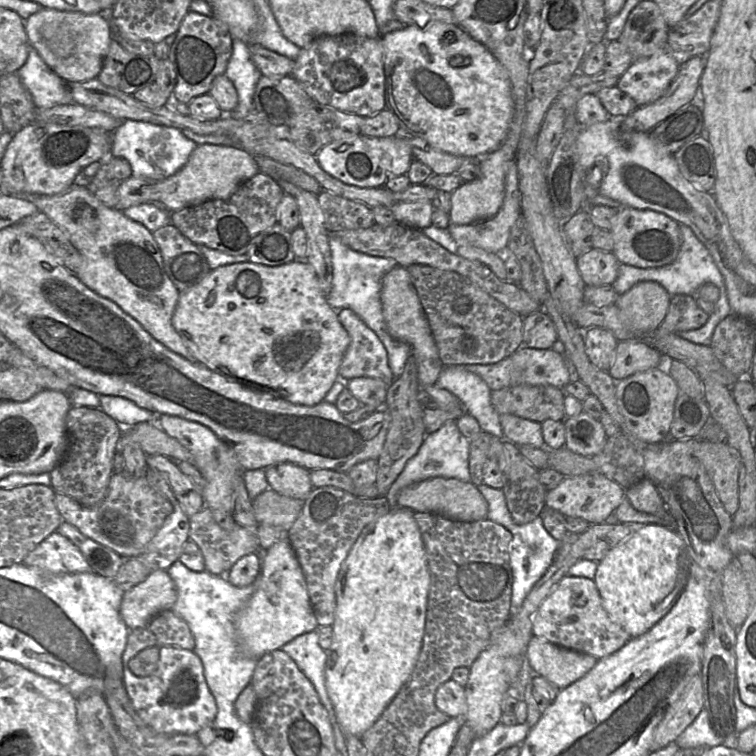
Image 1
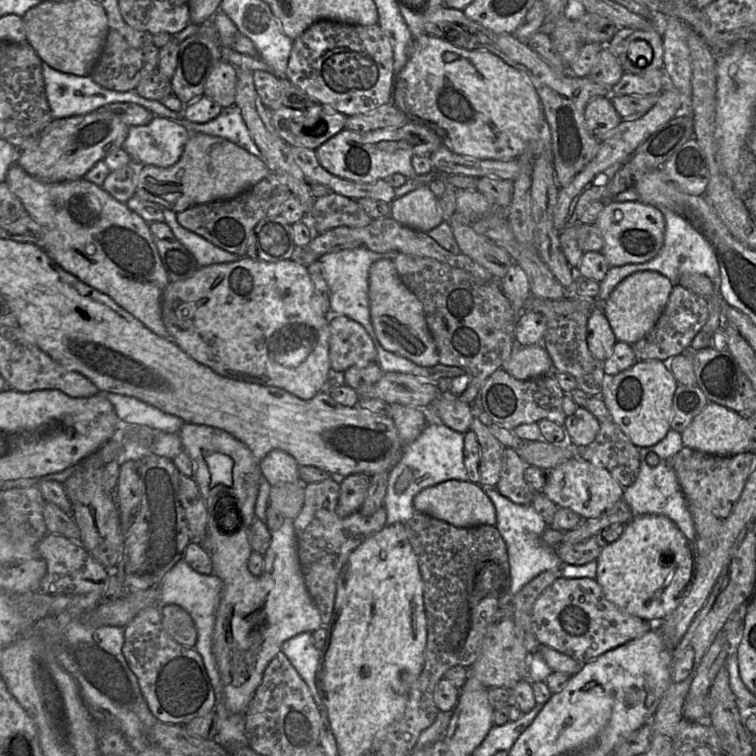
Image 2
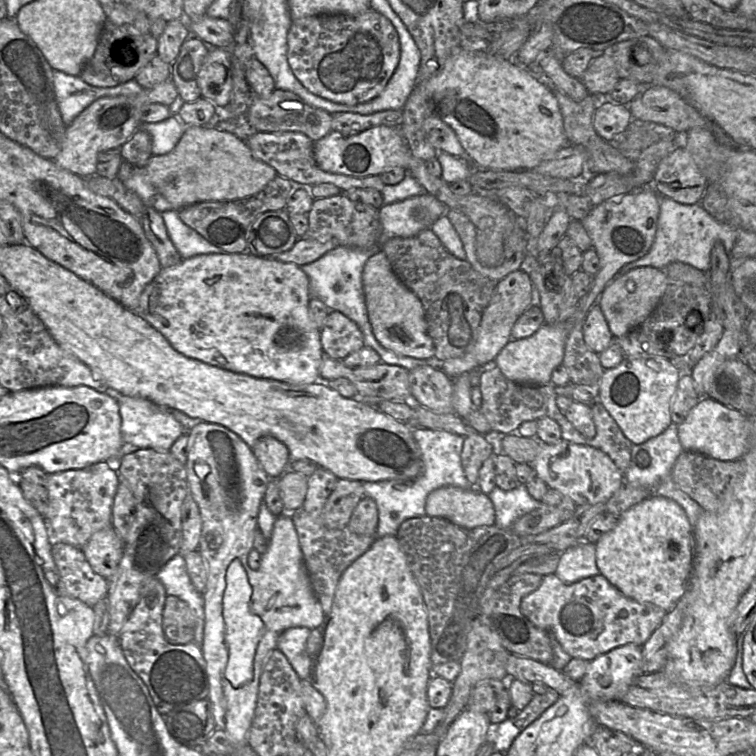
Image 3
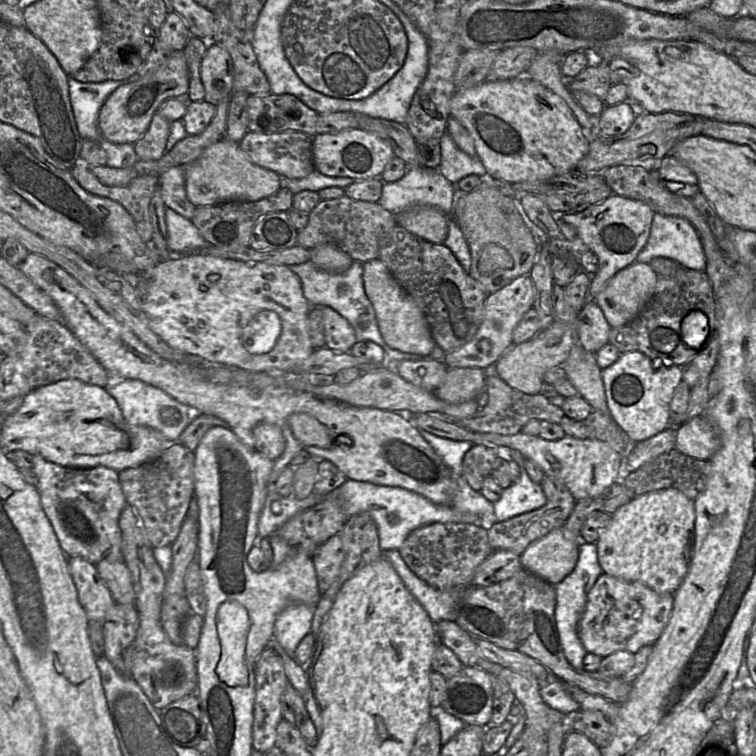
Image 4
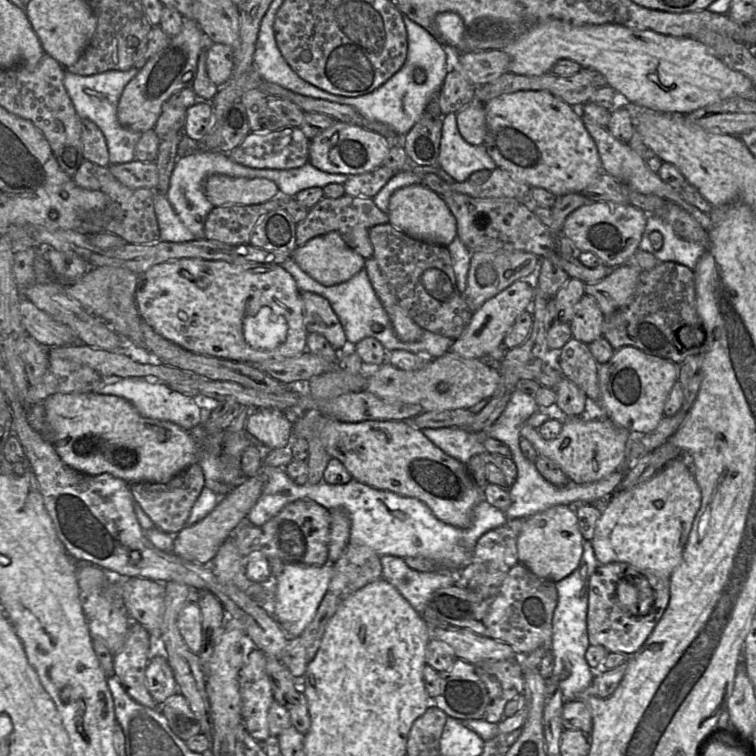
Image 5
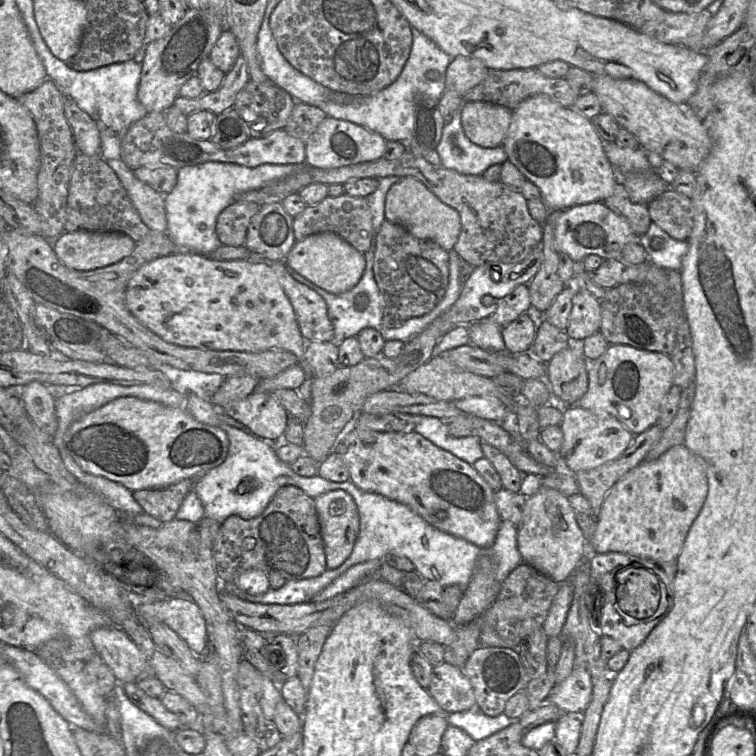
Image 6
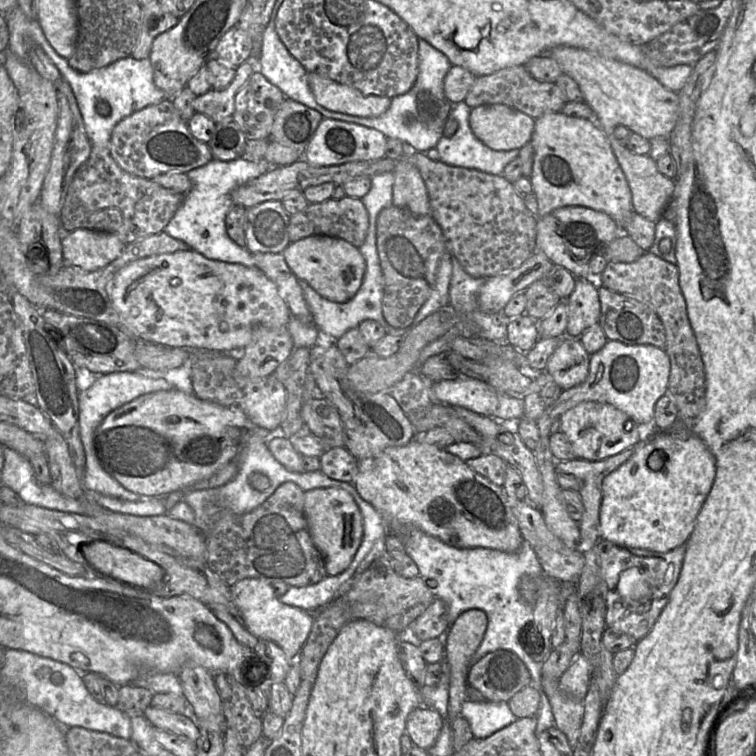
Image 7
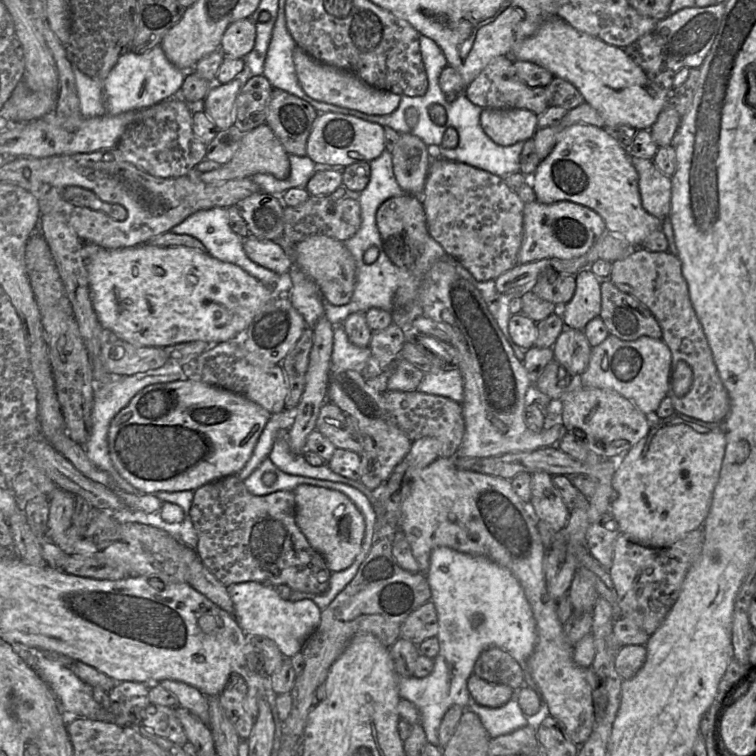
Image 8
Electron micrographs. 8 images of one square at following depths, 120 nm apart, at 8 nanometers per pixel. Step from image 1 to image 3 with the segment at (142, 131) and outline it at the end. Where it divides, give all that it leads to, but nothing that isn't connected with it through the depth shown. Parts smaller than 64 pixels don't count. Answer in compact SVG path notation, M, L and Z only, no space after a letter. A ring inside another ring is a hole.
M175 114L158 123L142 123L141 130L151 137L151 150L153 156L166 155L177 146L185 132L186 126Z

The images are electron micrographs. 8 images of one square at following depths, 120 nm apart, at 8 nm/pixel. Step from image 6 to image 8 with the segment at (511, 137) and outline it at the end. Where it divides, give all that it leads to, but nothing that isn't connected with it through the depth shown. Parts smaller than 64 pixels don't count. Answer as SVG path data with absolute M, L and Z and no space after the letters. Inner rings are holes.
M582 123L565 128L558 135L551 153L541 160L534 174L525 176L530 176L528 181L532 181L538 202L552 204L566 200L589 207L603 218L607 232L621 236L632 248L641 247L647 236L661 230L663 221L649 214L642 206L639 176L632 164L630 152L608 129Z

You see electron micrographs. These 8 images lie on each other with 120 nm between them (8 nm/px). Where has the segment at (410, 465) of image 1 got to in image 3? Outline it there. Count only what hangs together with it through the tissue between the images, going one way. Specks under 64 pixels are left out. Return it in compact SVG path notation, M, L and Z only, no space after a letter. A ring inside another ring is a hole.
M413 428L413 437L421 451L422 473L413 480L385 480L363 482L364 496L371 497L378 508L376 537L396 536L400 524L409 518L426 515L426 498L433 490L443 486L456 486L463 489L476 488L466 478L461 464L464 436L444 430Z

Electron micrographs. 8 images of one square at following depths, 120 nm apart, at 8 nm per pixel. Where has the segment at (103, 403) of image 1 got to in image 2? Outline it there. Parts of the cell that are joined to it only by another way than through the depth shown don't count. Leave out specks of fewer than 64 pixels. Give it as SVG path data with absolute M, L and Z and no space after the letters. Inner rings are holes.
M113 393L102 394L106 395L112 404L121 425L145 425L157 432L178 434L185 423L179 417L164 413L134 397Z

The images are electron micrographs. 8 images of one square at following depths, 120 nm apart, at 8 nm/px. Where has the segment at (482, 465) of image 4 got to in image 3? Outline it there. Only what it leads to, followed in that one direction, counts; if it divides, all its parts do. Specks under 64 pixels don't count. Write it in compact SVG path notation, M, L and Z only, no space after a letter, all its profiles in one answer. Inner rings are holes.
M492 431L487 435L478 433L471 434L464 439L461 452L461 464L466 478L471 485L476 486L478 483L479 470L483 462L492 454L499 454L500 450L497 441L500 435L505 435L497 431Z

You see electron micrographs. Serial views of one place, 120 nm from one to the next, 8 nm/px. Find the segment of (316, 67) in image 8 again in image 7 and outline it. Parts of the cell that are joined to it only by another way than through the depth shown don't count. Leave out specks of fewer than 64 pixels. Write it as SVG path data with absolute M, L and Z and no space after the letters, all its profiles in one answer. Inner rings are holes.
M307 72L309 87L322 107L360 117L377 117L387 111L391 98L364 95L359 90L338 83L314 72Z

